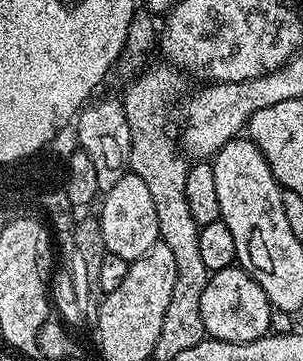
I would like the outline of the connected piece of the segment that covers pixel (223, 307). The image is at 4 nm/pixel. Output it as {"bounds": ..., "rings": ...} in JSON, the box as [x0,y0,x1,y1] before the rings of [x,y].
{"bounds":[201,265,272,342],"rings":[[[238,265],[214,271],[207,279],[205,292],[201,292],[201,320],[208,338],[222,342],[252,342],[266,338],[272,329],[272,313],[271,301],[261,292],[261,284]]]}

